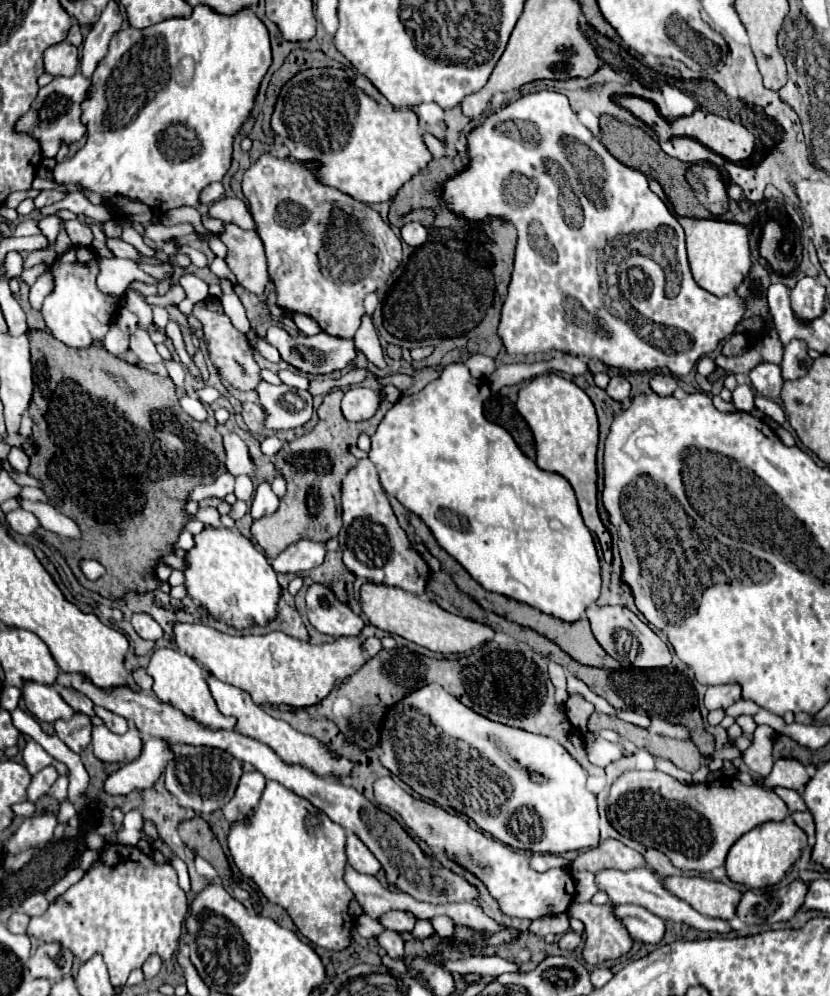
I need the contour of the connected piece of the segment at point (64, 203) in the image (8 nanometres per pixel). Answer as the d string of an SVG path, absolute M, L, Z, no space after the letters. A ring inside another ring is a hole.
M68 193L68 197L62 199L60 203L52 205L50 211L48 211L48 207L44 207L44 209L40 209L40 213L48 215L48 213L54 213L56 209L68 209L68 211L72 211L76 215L86 215L86 217L90 217L94 221L96 221L96 211L98 211L98 215L104 213L104 217L110 217L110 209L106 209L104 205L90 203L84 193Z

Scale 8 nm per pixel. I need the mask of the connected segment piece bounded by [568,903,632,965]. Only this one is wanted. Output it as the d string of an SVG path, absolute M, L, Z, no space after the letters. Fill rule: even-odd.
M574 903L568 913L586 925L588 939L582 955L590 965L598 965L606 959L618 959L630 949L632 939L624 931L622 923L612 915L610 905Z

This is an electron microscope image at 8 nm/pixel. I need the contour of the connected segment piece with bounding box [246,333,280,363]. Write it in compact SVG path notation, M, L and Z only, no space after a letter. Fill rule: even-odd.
M246 333L246 343L248 343L248 347L250 347L252 353L254 353L254 351L260 353L264 359L268 359L268 361L272 361L272 363L278 363L278 361L280 361L278 351L276 351L262 335L258 335L258 333L254 333L254 335Z

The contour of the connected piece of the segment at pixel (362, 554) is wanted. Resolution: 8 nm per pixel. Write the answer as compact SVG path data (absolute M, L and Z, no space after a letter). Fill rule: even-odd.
M360 459L360 463L348 471L342 483L342 515L344 527L338 533L338 543L344 553L344 565L362 579L370 579L382 585L400 587L414 595L424 595L424 585L428 581L430 569L422 557L410 549L404 529L398 525L396 515L380 487L376 467L370 459Z

